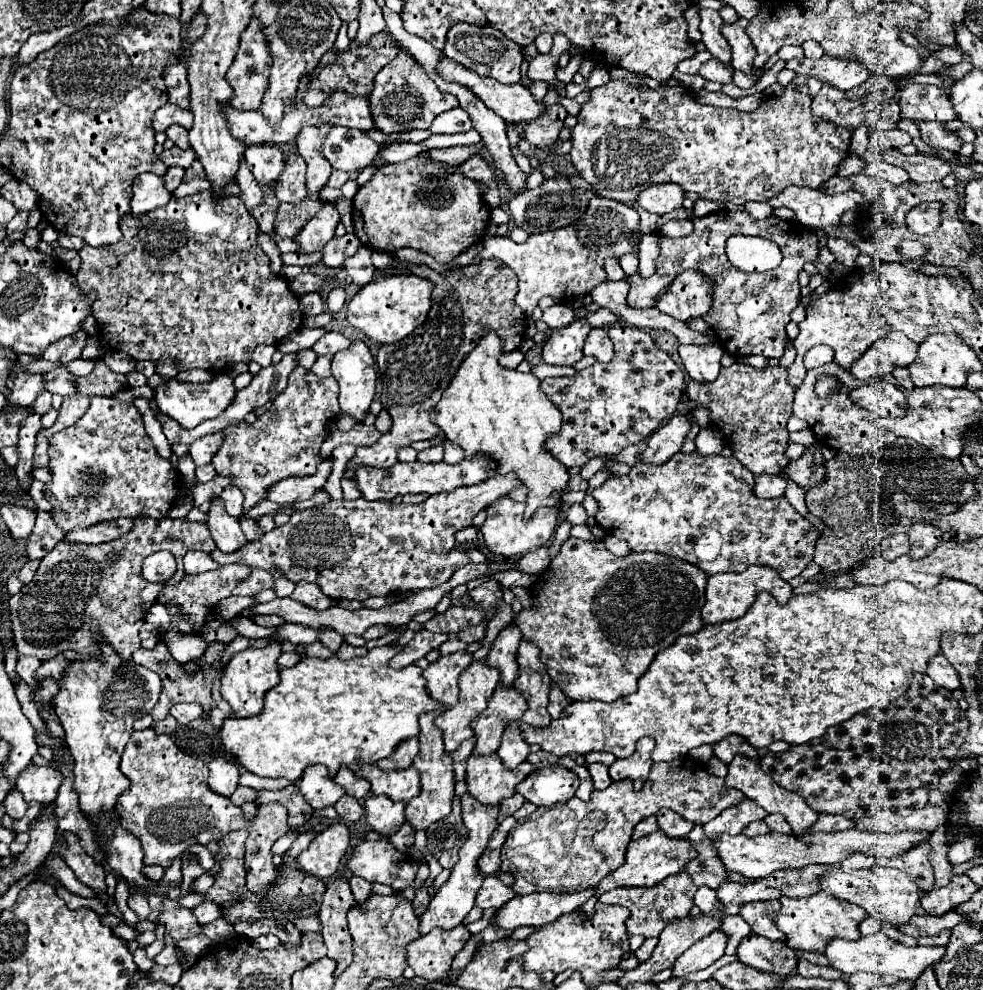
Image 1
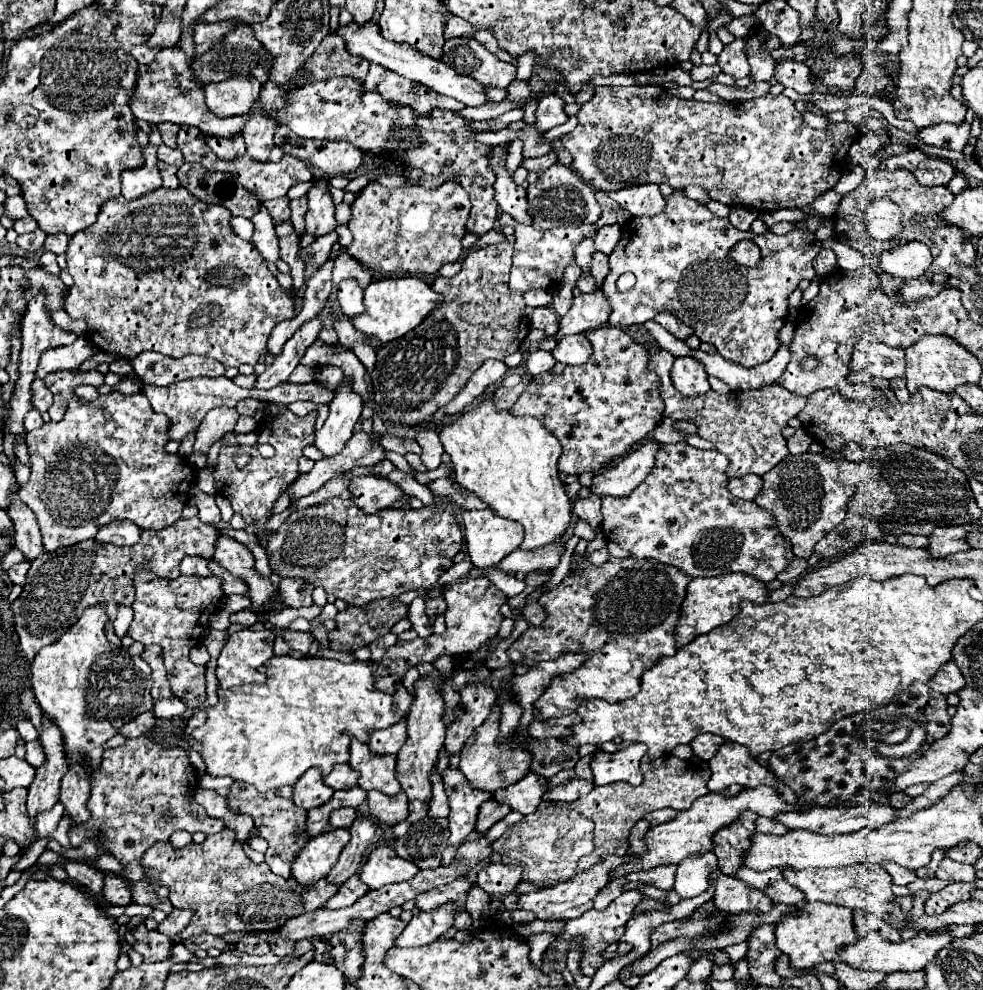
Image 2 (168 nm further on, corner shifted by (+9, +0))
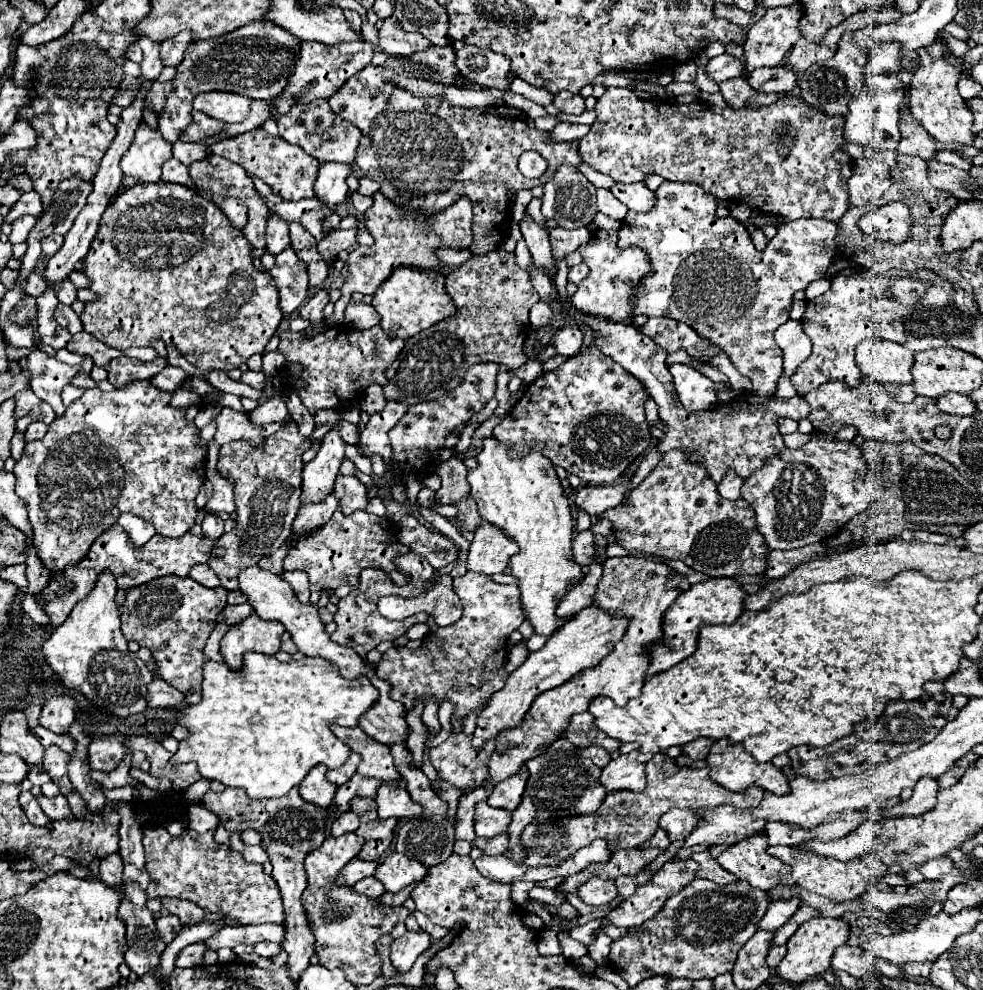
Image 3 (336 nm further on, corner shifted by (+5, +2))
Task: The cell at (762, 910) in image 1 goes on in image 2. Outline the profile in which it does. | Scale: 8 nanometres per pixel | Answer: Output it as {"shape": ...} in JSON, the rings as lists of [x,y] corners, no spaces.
{"shape":[[[714,871],[712,877],[716,879],[714,903],[720,911],[740,915],[740,913],[764,913],[772,909],[772,899],[768,899],[754,887],[748,887],[738,879],[726,877],[720,871]]]}

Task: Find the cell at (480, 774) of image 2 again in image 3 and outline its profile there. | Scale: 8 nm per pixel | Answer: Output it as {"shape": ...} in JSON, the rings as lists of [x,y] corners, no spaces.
{"shape":[[[590,605],[584,611],[580,611],[574,619],[566,621],[554,635],[548,637],[546,645],[530,653],[526,661],[508,675],[506,685],[490,697],[490,703],[478,715],[478,727],[472,737],[474,747],[484,745],[492,737],[498,737],[502,729],[520,725],[536,695],[566,683],[570,677],[574,677],[576,673],[588,667],[596,667],[598,661],[604,659],[614,649],[614,645],[622,639],[626,627],[628,627],[628,617],[604,613],[604,609],[600,609],[598,605]]]}

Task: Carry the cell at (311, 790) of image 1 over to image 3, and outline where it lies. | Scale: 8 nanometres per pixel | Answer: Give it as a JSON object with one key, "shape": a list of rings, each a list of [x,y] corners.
{"shape":[[[314,765],[304,777],[304,781],[300,783],[300,795],[304,797],[304,801],[310,801],[320,807],[328,807],[332,803],[336,785],[326,779],[326,771],[326,765]]]}

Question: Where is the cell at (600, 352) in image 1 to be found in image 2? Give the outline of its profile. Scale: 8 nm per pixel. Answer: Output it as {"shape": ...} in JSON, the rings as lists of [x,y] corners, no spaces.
{"shape":[[[584,333],[568,335],[558,343],[552,355],[556,361],[566,365],[584,365],[592,355],[592,343],[588,343],[588,337]]]}

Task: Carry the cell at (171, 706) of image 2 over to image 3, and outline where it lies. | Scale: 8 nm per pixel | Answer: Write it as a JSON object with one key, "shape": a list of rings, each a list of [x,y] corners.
{"shape":[[[154,679],[148,683],[148,707],[176,707],[184,701],[184,695],[168,685],[164,679]]]}

